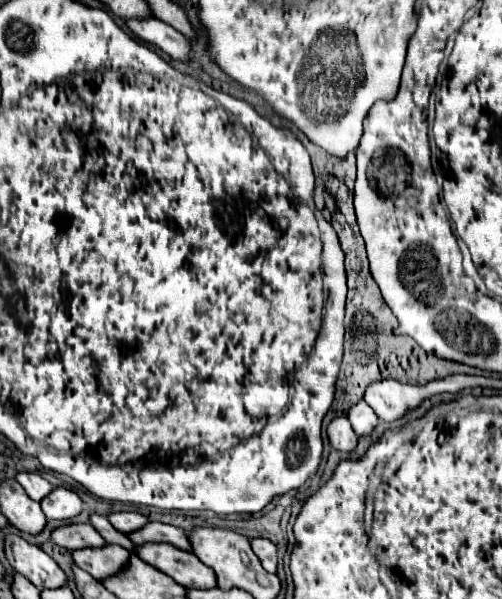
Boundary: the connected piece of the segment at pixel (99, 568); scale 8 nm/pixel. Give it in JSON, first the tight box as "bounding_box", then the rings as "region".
{"bounding_box":[70,543,130,581],"region":[[[106,543],[104,549],[74,549],[70,551],[70,557],[74,565],[78,565],[80,569],[84,569],[100,581],[104,577],[118,573],[120,567],[124,567],[124,563],[128,561],[130,553],[120,545]]]}

